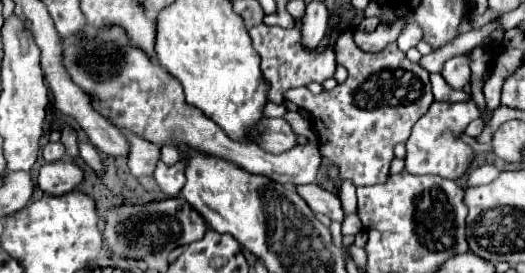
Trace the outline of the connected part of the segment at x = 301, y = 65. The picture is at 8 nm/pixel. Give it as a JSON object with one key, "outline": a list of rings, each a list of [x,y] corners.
{"outline":[[[295,21],[293,29],[283,29],[283,27],[269,27],[265,23],[253,27],[249,31],[251,39],[253,39],[253,47],[261,57],[261,71],[263,77],[269,81],[271,89],[269,89],[269,101],[273,103],[283,103],[283,93],[291,87],[301,87],[301,85],[309,85],[313,81],[323,83],[325,79],[333,77],[337,61],[335,61],[335,43],[339,37],[339,31],[331,31],[329,33],[329,43],[323,51],[311,51],[305,49],[301,43],[301,21]]]}

